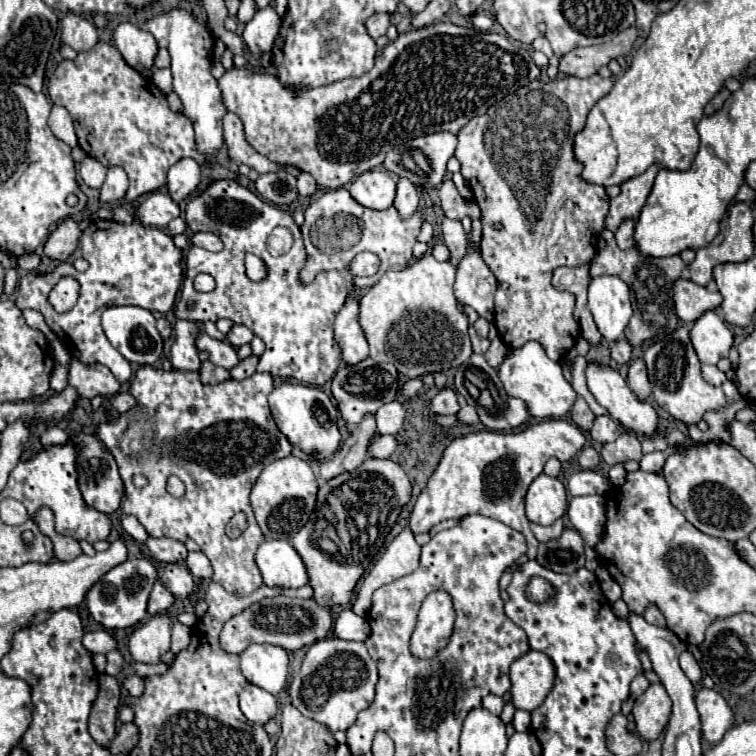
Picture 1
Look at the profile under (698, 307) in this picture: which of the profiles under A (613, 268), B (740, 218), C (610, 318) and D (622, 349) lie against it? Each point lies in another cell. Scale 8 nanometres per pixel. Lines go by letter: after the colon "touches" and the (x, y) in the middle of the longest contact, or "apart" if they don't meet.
A: touches (673, 299)
B: touches (696, 283)
C: apart
D: apart

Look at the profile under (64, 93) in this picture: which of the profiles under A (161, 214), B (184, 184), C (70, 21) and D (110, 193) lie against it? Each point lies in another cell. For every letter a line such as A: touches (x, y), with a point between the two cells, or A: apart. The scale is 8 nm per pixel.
A: touches (153, 191)
B: touches (176, 162)
C: touches (89, 49)
D: touches (126, 175)

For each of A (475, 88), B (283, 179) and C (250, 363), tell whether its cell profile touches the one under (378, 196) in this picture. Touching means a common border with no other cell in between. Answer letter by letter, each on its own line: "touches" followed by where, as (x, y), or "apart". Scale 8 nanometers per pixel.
A: touches (362, 173)
B: apart
C: apart

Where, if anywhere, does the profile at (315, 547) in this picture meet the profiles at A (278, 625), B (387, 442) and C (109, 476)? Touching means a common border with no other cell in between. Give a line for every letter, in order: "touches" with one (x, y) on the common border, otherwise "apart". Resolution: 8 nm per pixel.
A: touches (319, 604)
B: touches (381, 458)
C: apart

